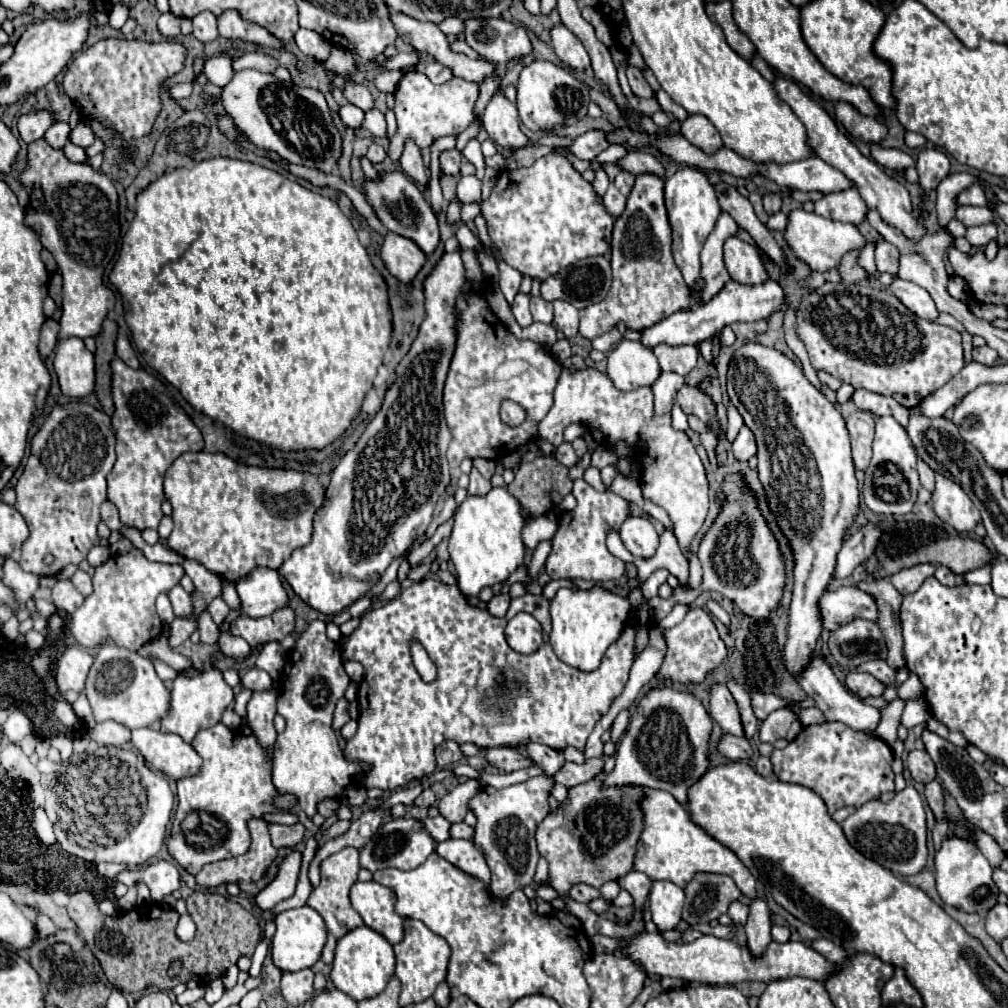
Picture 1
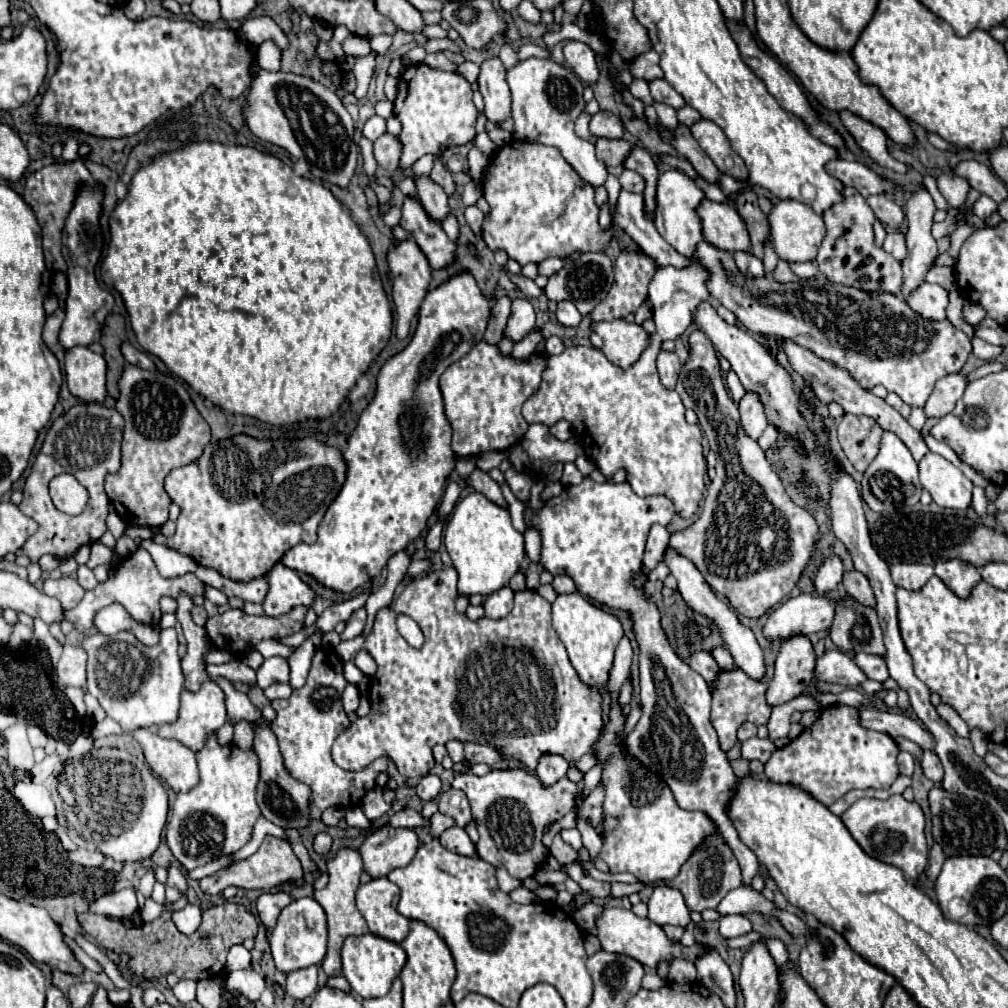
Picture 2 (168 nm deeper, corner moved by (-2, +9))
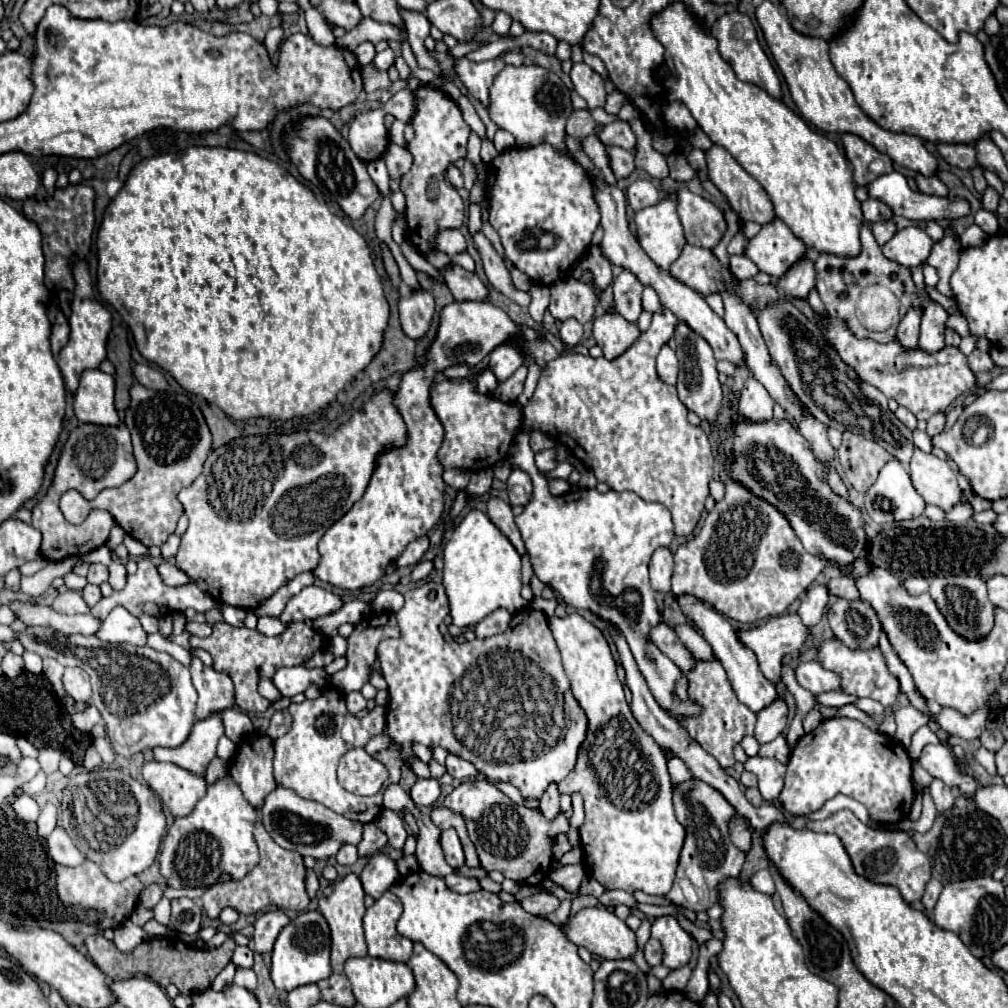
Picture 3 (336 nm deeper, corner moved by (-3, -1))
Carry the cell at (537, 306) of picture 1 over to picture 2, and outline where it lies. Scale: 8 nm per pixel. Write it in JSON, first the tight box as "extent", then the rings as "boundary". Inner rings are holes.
{"extent":[510,276,542,298],"boundary":[[[510,276],[512,282],[520,288],[520,292],[526,296],[526,298],[538,298],[542,294],[542,290],[534,284],[534,280],[526,278],[526,276]]]}

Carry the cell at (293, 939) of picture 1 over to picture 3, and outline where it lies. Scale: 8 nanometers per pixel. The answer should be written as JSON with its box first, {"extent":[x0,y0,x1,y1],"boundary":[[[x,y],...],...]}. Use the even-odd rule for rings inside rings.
{"extent":[271,912,331,990],"boundary":[[[301,912],[295,920],[291,920],[279,934],[273,948],[273,964],[271,964],[271,980],[279,990],[293,990],[297,986],[315,984],[331,976],[329,964],[329,926],[321,912]]]}

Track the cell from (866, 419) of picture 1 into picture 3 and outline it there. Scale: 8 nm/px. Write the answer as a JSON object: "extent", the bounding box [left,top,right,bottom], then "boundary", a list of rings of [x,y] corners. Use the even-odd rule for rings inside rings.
{"extent":[837,432,893,494],"boundary":[[[843,432],[843,444],[837,450],[837,460],[845,480],[865,494],[877,480],[879,470],[891,460],[893,456],[881,448],[877,442],[861,438],[859,434]]]}

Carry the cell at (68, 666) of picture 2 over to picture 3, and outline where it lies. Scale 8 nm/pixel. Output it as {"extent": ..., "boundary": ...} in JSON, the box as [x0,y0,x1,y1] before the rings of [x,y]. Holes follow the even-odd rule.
{"extent":[63,666,91,700],"boundary":[[[69,666],[65,668],[65,676],[63,676],[63,684],[65,690],[75,698],[75,700],[89,700],[91,698],[91,684],[89,684],[89,676],[83,668],[79,666]]]}

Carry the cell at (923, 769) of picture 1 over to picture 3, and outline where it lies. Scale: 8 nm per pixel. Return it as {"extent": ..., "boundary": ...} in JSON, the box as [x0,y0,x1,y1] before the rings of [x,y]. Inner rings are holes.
{"extent":[929,780,955,814],"boundary":[[[933,780],[933,784],[929,786],[929,792],[931,792],[931,798],[935,802],[935,808],[939,814],[947,812],[953,808],[955,804],[955,796],[953,796],[953,790],[949,790],[949,786],[945,786],[941,780]]]}

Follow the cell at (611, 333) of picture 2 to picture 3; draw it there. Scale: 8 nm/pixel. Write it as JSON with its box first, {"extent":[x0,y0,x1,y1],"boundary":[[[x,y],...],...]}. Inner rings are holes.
{"extent":[593,312,639,358],"boundary":[[[605,312],[593,320],[593,336],[605,358],[617,358],[617,354],[623,354],[639,334],[637,324],[625,320],[617,312]]]}

